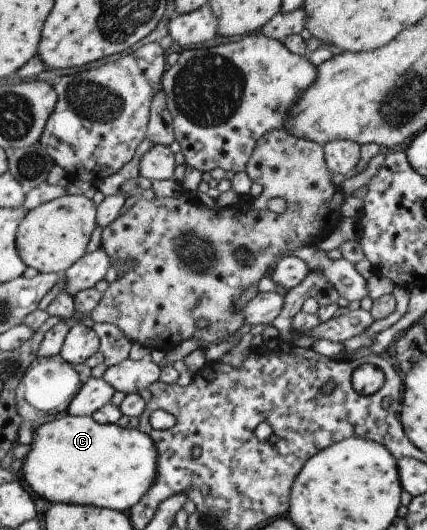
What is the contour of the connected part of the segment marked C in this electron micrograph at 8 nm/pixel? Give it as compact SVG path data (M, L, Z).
M66 412L64 415L59 416L57 420L50 421L49 424L44 424L36 431L33 432L33 442L31 448L26 454L23 460L23 477L28 486L32 488L34 492L44 500L47 500L51 504L54 503L66 503L77 504L86 506L97 506L107 509L114 509L124 511L130 511L142 499L149 493L158 477L158 445L154 442L154 439L150 437L148 433L144 433L140 429L132 429L130 427L122 428L116 424L100 424L97 423L92 416L74 416L72 413Z

